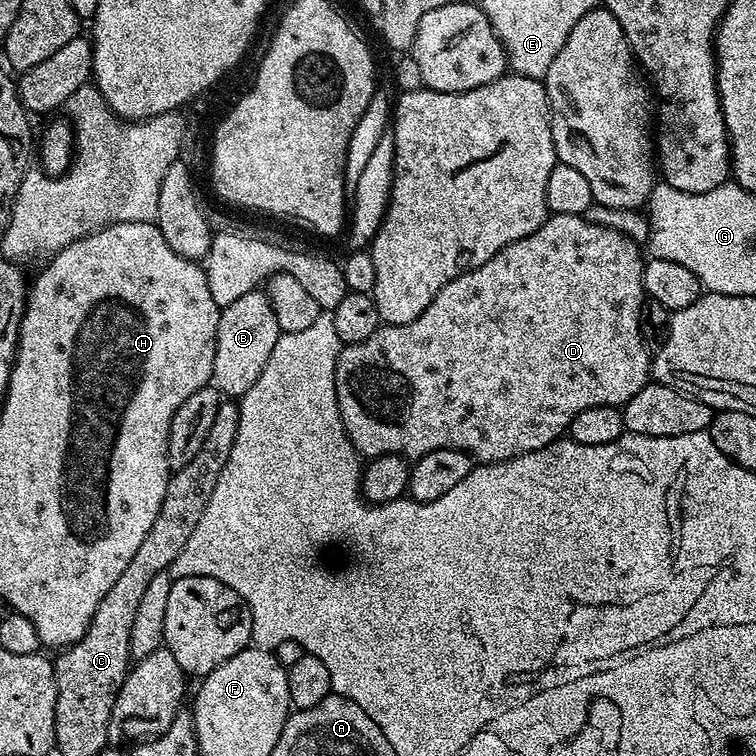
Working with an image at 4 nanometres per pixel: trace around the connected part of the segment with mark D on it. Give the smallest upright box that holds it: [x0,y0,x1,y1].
[336,215,650,464]

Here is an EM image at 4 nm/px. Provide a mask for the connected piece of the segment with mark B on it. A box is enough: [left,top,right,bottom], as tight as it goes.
[211,291,280,398]

